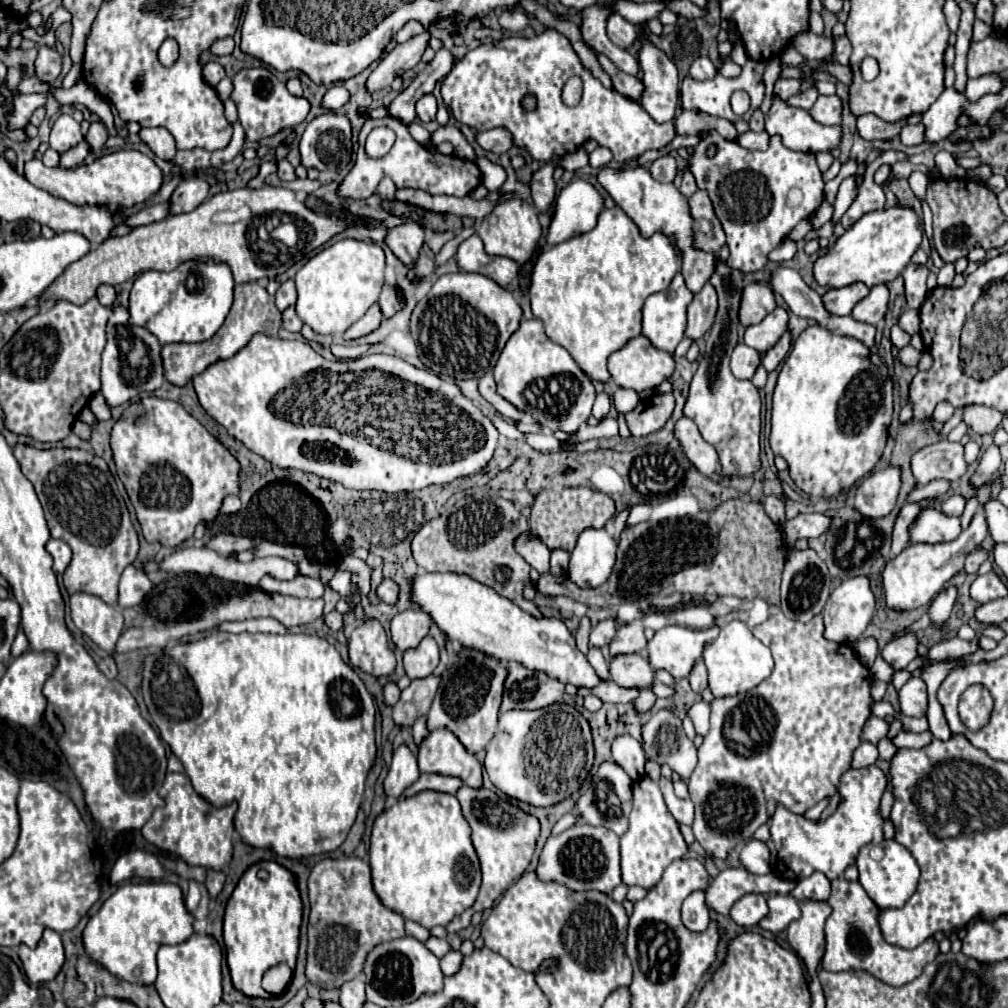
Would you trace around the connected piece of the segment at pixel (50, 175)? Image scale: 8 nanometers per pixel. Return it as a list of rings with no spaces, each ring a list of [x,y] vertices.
[[[122,149],[116,153],[104,155],[90,165],[80,165],[74,169],[64,169],[64,167],[50,169],[40,159],[32,159],[24,167],[24,175],[38,189],[44,189],[50,195],[60,197],[68,203],[92,205],[92,207],[100,205],[110,211],[126,209],[126,207],[130,209],[134,205],[148,201],[150,197],[154,197],[160,191],[160,187],[164,183],[164,175],[158,169],[158,165],[144,153],[130,151],[130,149]]]

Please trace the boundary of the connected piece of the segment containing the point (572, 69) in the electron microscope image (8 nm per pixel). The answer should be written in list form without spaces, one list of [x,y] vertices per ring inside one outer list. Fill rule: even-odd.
[[[546,29],[532,39],[512,37],[512,49],[502,45],[480,45],[472,49],[446,75],[442,99],[456,121],[476,131],[504,127],[512,133],[514,147],[526,149],[532,159],[542,163],[574,153],[584,141],[594,139],[612,151],[618,165],[624,165],[648,149],[662,149],[676,135],[672,123],[654,123],[638,101],[624,99],[624,95],[606,89],[594,79],[580,65],[570,41],[556,29]],[[572,75],[584,81],[582,101],[576,107],[568,107],[562,101],[562,87]],[[526,97],[536,99],[534,109],[522,105]]]

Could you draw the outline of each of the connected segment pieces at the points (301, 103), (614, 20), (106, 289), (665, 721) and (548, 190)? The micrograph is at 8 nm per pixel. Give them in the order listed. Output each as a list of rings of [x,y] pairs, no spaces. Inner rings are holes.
[[[266,67],[238,71],[234,75],[232,101],[238,107],[240,123],[250,141],[260,141],[264,137],[276,135],[278,131],[282,131],[286,127],[296,127],[310,113],[310,101],[306,97],[296,97],[296,95],[288,93],[286,85],[282,81],[278,81],[276,75]]]
[[[612,13],[608,15],[608,21],[606,21],[606,31],[608,31],[608,37],[612,43],[616,43],[618,47],[626,49],[628,45],[632,45],[636,41],[636,27],[632,23],[628,23],[622,15],[618,13]]]
[[[100,285],[98,291],[96,291],[96,297],[98,297],[98,301],[100,301],[102,305],[112,307],[112,303],[114,303],[114,299],[116,299],[114,287],[112,287],[112,285]]]
[[[658,711],[642,729],[644,735],[644,751],[646,757],[656,759],[658,763],[670,765],[672,771],[676,771],[682,779],[688,779],[696,767],[696,747],[694,743],[686,737],[682,729],[682,721],[672,713],[672,711]]]
[[[552,163],[542,165],[538,171],[534,171],[532,181],[530,181],[530,191],[532,191],[532,199],[538,211],[546,211],[550,207],[550,203],[554,201],[554,179],[552,179]]]

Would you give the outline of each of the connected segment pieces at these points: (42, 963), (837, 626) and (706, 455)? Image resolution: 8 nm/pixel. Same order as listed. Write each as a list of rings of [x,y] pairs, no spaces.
[[[52,929],[44,931],[44,935],[38,941],[36,949],[20,945],[18,955],[20,955],[22,967],[24,967],[30,983],[48,983],[48,981],[52,981],[64,965],[62,939]]]
[[[864,577],[842,581],[828,599],[824,611],[824,637],[836,643],[860,639],[872,619],[876,599]]]
[[[676,421],[674,425],[674,437],[680,441],[684,455],[690,459],[690,463],[706,477],[712,477],[718,469],[718,453],[710,443],[704,443],[698,429],[692,431],[692,421]]]

